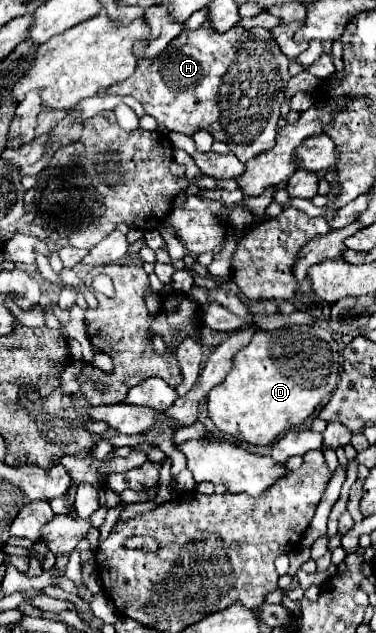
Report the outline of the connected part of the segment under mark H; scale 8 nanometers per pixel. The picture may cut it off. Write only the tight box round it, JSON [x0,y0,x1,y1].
[108,20,290,162]

